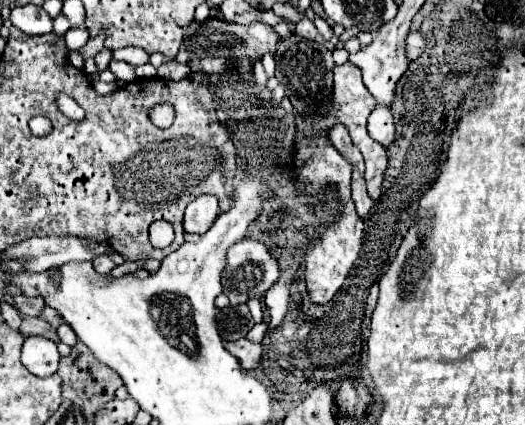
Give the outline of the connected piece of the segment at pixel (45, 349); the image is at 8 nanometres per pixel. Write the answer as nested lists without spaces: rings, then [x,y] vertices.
[[[27,337],[21,351],[21,363],[39,377],[47,377],[57,371],[59,351],[47,337]]]

